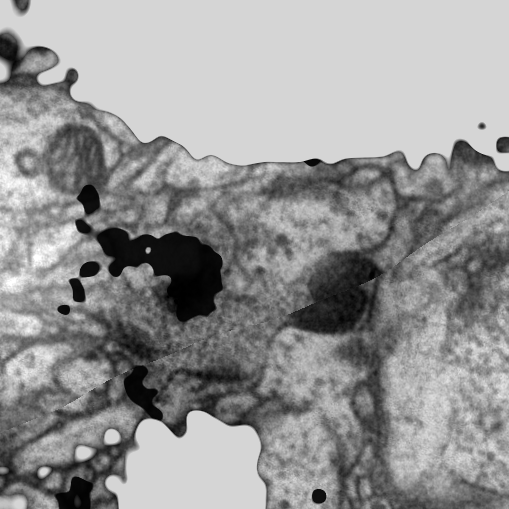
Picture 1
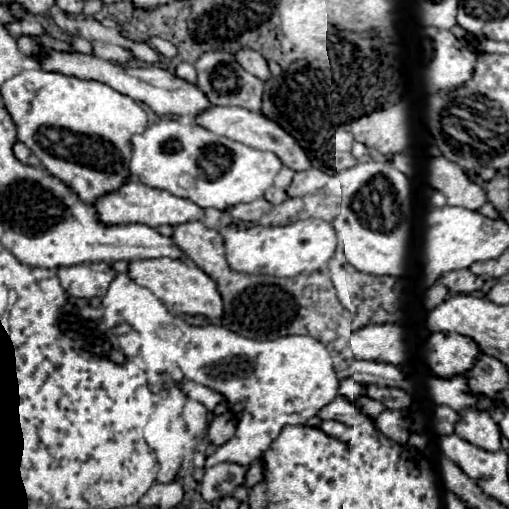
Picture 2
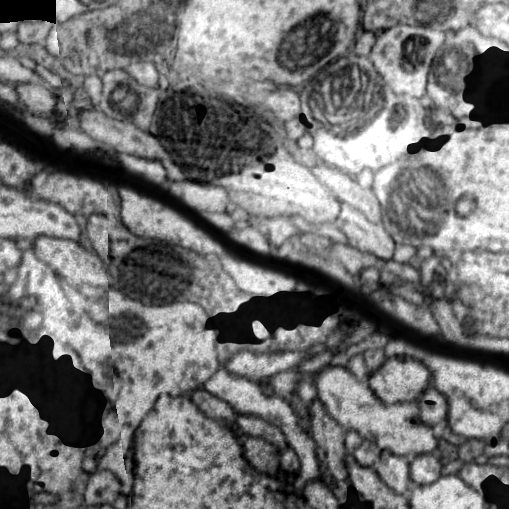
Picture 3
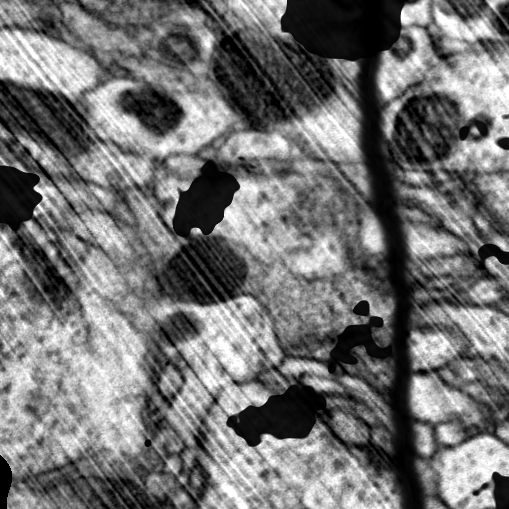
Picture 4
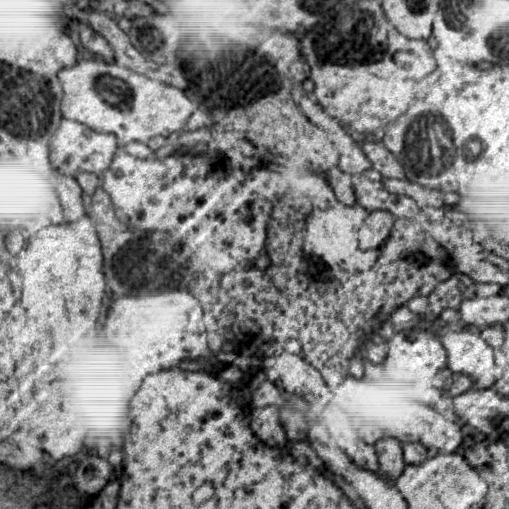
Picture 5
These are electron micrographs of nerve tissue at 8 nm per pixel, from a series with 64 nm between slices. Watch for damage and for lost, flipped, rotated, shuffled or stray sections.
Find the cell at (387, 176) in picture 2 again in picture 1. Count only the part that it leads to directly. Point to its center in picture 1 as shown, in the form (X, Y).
(234, 282)

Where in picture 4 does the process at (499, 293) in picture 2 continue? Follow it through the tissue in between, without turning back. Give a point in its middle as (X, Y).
(487, 293)

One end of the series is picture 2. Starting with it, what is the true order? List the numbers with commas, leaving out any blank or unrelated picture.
2, 3, 4, 1, 5

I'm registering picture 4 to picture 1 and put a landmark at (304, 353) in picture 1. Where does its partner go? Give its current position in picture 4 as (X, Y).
(231, 324)

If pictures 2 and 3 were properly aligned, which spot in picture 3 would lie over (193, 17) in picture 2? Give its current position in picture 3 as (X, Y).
(105, 24)

